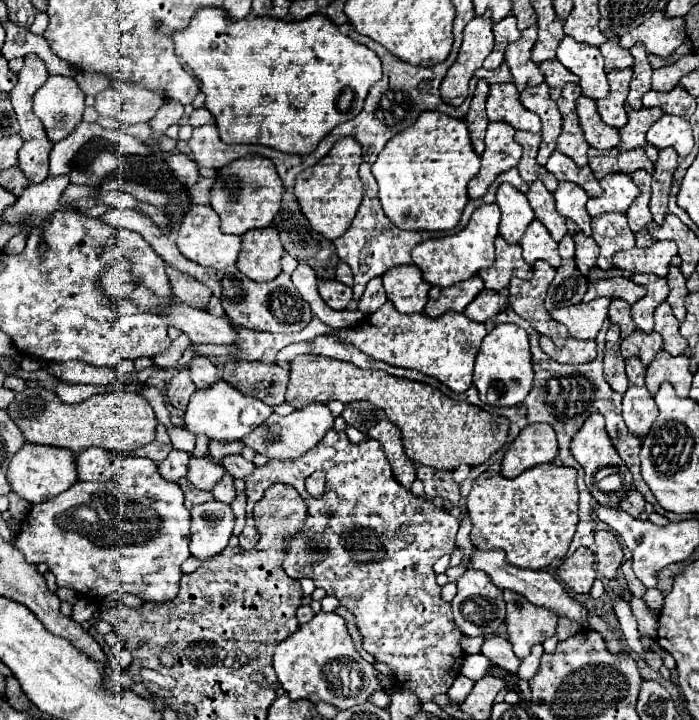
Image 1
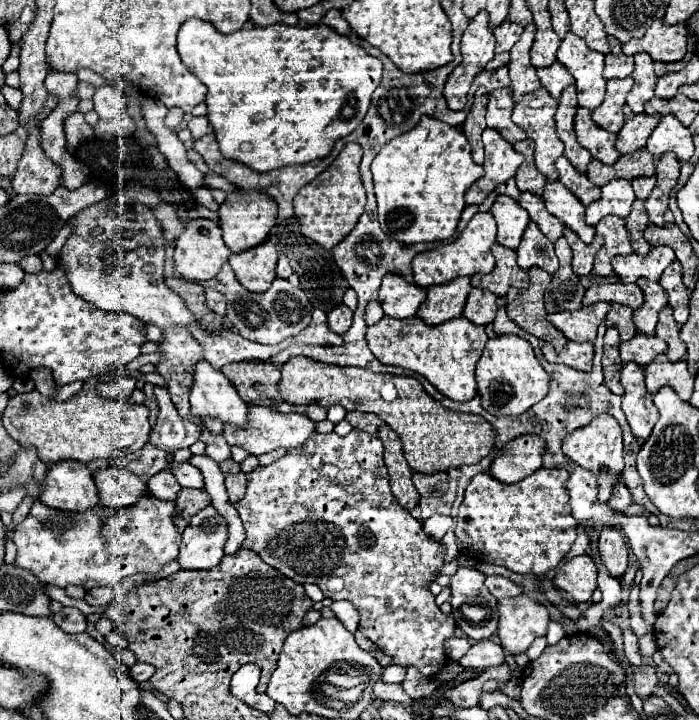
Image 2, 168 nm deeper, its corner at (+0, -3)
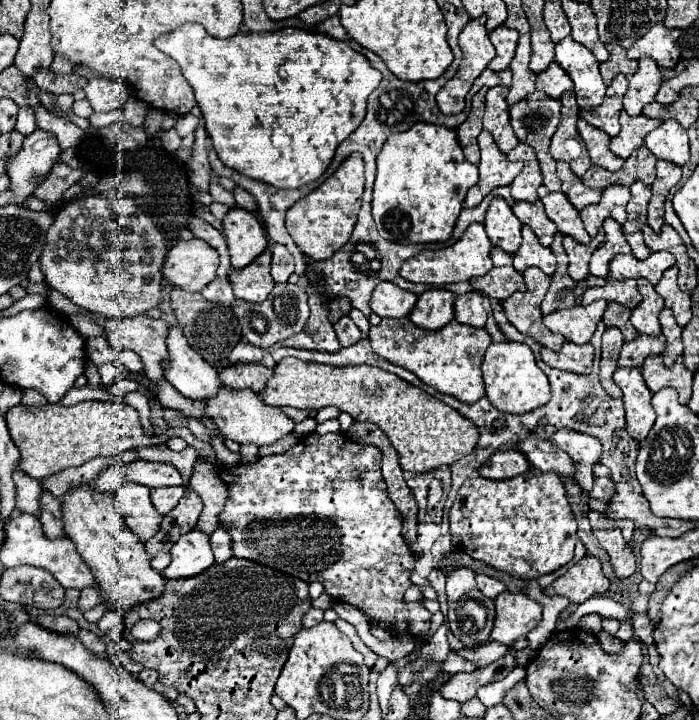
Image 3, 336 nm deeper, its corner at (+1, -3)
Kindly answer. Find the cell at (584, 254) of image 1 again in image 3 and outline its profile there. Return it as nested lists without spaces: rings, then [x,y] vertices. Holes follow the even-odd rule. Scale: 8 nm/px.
[[[563,237],[563,247],[569,255],[569,275],[575,281],[581,281],[589,275],[589,257],[593,253],[593,249],[589,245],[583,243],[575,243],[575,239],[571,237]]]

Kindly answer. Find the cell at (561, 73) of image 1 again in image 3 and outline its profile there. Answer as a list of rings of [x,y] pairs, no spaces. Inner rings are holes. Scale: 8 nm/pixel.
[[[553,61],[545,71],[537,75],[537,89],[547,93],[553,99],[561,99],[565,91],[573,89],[573,83],[571,77]]]

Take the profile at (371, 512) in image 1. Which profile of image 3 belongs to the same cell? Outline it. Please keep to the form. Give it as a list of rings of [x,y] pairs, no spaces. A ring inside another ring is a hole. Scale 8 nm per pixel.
[[[309,433],[305,437],[299,439],[299,443],[289,449],[287,453],[281,455],[269,455],[269,457],[261,457],[259,461],[251,463],[251,465],[235,465],[235,467],[219,467],[219,475],[221,479],[227,483],[229,487],[229,499],[223,507],[223,513],[219,515],[219,523],[223,523],[231,537],[233,537],[233,555],[235,557],[243,557],[243,559],[251,559],[257,561],[261,565],[267,565],[275,571],[293,575],[297,579],[303,579],[307,583],[319,581],[325,587],[325,593],[331,595],[335,601],[343,601],[349,605],[355,605],[357,609],[361,609],[369,621],[379,627],[389,631],[393,637],[413,637],[415,641],[423,641],[429,635],[429,625],[431,625],[431,611],[425,609],[425,605],[421,601],[413,601],[407,603],[405,601],[405,591],[413,585],[411,581],[411,573],[415,571],[415,563],[417,563],[417,555],[411,551],[409,543],[405,541],[401,529],[403,529],[403,519],[401,513],[397,511],[395,503],[389,497],[387,485],[383,481],[381,475],[381,453],[379,447],[375,445],[365,445],[365,443],[355,443],[351,439],[347,439],[345,433],[327,433],[327,435],[319,435],[319,433]]]

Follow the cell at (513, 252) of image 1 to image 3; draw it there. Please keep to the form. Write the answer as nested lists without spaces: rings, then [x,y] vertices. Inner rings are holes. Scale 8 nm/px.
[[[493,247],[491,251],[493,269],[483,275],[471,279],[471,287],[475,291],[481,291],[487,297],[505,301],[513,291],[525,291],[525,281],[519,271],[513,267],[513,255],[505,253],[499,247]]]

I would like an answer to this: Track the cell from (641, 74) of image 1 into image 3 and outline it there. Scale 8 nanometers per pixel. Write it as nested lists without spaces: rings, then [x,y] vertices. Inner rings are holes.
[[[641,57],[637,71],[629,77],[629,89],[623,97],[623,109],[629,115],[639,115],[645,105],[655,101],[659,85],[661,75],[657,63],[651,57]]]

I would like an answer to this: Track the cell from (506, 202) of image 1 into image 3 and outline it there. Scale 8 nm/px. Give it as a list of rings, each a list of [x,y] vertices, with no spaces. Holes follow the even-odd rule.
[[[495,197],[485,215],[485,229],[495,247],[515,253],[521,245],[521,221],[513,215],[505,199]]]

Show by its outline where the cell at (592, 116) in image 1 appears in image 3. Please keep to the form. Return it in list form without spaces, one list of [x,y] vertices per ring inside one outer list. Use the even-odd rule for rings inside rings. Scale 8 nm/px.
[[[579,119],[577,121],[577,129],[579,129],[579,135],[581,139],[585,141],[585,147],[589,151],[589,157],[593,161],[593,165],[599,165],[599,167],[605,167],[609,171],[619,171],[621,165],[623,165],[623,159],[613,155],[611,149],[609,149],[609,135],[593,125],[587,125],[585,119]]]

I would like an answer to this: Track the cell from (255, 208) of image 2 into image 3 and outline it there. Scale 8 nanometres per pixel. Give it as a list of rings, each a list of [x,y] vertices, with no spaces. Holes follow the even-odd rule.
[[[233,207],[223,217],[223,233],[231,253],[231,265],[241,269],[249,265],[269,245],[265,227],[253,211]]]

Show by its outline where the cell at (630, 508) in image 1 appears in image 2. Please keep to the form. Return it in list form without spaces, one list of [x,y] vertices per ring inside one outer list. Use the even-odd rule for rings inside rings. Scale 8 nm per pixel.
[[[620,481],[620,483],[616,483],[616,487],[614,487],[614,491],[612,491],[612,495],[610,495],[610,499],[606,503],[614,511],[624,511],[628,505],[632,505],[632,495],[630,495],[628,487]]]

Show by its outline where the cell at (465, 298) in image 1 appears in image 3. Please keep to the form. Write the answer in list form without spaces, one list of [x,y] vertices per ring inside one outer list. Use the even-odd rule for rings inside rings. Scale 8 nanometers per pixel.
[[[429,289],[423,295],[419,295],[419,301],[409,319],[429,331],[441,329],[447,321],[453,319],[455,297],[457,295],[447,289]]]

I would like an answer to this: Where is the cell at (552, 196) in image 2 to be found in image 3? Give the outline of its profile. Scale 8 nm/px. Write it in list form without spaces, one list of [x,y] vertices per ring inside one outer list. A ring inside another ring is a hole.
[[[545,185],[539,187],[539,199],[545,205],[547,217],[557,225],[557,229],[563,235],[571,235],[579,243],[589,243],[591,237],[587,235],[583,221],[579,217],[579,211],[571,207],[571,201],[559,191],[559,193],[549,193]]]

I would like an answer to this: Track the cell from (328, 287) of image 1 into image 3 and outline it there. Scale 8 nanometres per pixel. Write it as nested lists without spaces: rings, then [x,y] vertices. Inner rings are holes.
[[[345,315],[345,317],[341,317],[335,325],[335,333],[337,333],[337,339],[339,339],[339,343],[343,345],[343,347],[349,347],[351,343],[357,343],[363,335],[361,335],[361,329],[355,325],[355,323],[351,323],[351,319]]]

